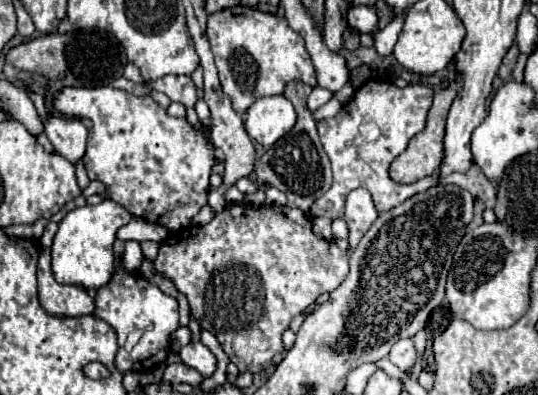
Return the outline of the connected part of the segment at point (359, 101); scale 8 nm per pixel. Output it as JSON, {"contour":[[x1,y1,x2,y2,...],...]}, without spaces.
{"contour":[[369,80,355,92,355,96,341,108,337,116,321,120,317,124,317,130,321,144,331,160,333,184,321,198,313,202,309,212,313,216,341,218,347,194,359,186,371,192,375,208,379,212,391,210,393,206,411,198,415,192,425,192,431,186,447,186,447,184,455,184,471,192,475,200,487,202,489,198,495,198,495,188,491,180,483,174,483,170,477,164,471,164,467,172,453,172,445,178,433,174,413,184,399,184,389,176,389,166,395,160,395,156,399,156,407,148,409,140,425,128,431,102,433,102,433,88,429,86,397,88,389,82]]}

